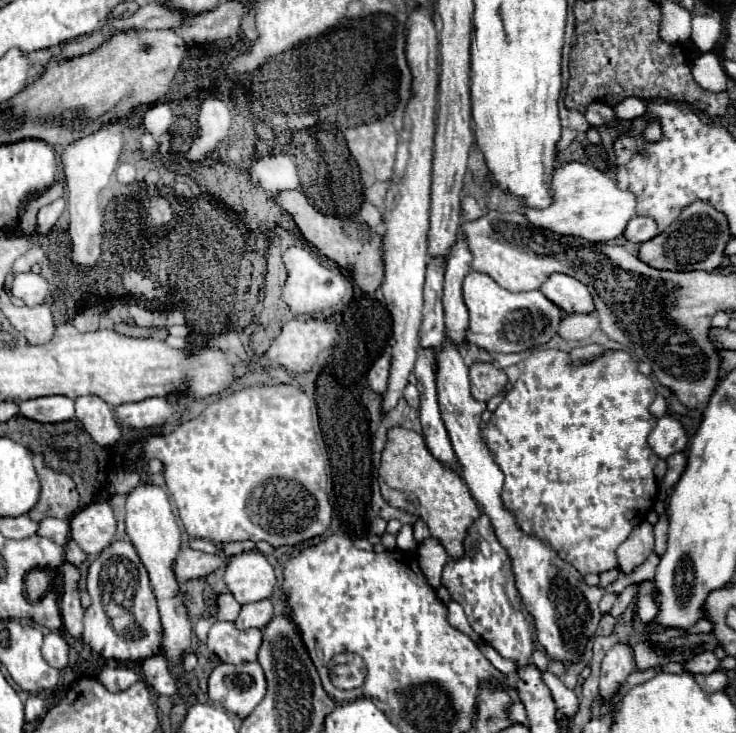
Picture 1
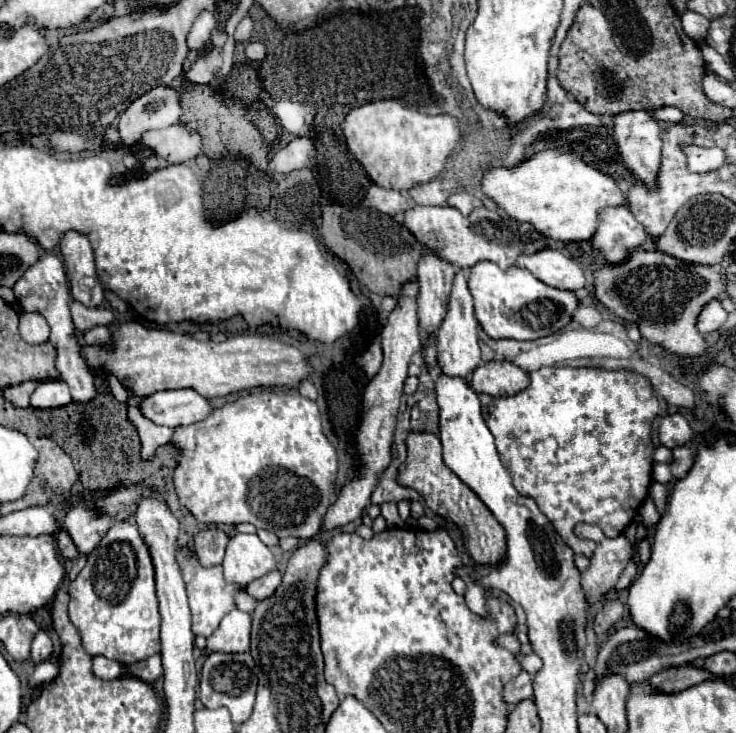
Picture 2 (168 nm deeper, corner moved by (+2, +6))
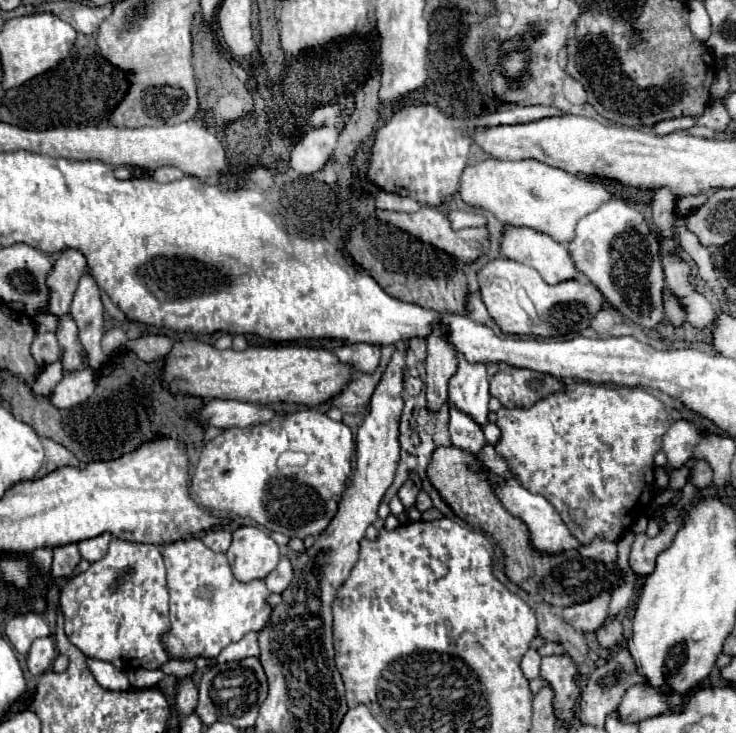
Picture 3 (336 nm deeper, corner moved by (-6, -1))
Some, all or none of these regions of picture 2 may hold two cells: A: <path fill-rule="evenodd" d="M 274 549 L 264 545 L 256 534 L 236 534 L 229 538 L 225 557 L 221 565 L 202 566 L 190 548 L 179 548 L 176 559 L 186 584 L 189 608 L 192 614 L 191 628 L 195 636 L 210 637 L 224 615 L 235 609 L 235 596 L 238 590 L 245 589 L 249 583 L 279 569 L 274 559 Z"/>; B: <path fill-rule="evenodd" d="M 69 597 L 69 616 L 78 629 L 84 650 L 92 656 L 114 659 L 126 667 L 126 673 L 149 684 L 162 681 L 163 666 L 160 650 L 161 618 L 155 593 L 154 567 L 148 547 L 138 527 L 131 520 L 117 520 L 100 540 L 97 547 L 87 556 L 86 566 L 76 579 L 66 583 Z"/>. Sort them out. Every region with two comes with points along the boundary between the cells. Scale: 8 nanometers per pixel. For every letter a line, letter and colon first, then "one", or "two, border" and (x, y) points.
A: two, border (221, 565), (223, 576), (229, 582), (234, 582), (241, 588)
B: two, border (158, 654), (152, 654), (141, 660), (135, 660), (125, 666)

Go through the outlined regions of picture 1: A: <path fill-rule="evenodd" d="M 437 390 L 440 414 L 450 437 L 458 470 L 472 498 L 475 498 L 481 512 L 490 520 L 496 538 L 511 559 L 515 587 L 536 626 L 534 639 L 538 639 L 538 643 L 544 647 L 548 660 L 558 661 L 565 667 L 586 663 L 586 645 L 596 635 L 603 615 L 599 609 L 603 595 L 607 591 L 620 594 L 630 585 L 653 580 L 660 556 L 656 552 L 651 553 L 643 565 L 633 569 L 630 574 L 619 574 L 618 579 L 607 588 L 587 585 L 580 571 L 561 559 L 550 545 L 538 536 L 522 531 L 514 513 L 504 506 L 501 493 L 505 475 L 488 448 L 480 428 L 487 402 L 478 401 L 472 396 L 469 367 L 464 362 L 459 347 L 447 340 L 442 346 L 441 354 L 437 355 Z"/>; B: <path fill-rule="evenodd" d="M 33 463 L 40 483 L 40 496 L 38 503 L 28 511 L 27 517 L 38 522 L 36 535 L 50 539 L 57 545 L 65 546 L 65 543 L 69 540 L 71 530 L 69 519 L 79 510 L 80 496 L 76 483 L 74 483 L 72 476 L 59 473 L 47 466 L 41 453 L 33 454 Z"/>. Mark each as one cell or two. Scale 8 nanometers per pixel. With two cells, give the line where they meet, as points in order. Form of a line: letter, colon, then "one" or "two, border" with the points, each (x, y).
A: one
B: two, border (68, 520), (46, 516), (38, 522)

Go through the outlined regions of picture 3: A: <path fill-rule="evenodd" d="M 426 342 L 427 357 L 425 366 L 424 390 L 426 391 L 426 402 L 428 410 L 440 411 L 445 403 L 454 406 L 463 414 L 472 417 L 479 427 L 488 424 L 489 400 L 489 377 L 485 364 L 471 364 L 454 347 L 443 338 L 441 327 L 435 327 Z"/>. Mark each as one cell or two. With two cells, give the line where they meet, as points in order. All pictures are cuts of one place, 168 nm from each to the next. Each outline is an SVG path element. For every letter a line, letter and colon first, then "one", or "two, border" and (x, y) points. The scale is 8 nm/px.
A: two, border (457, 353), (456, 370), (449, 378), (447, 384), (447, 402)

